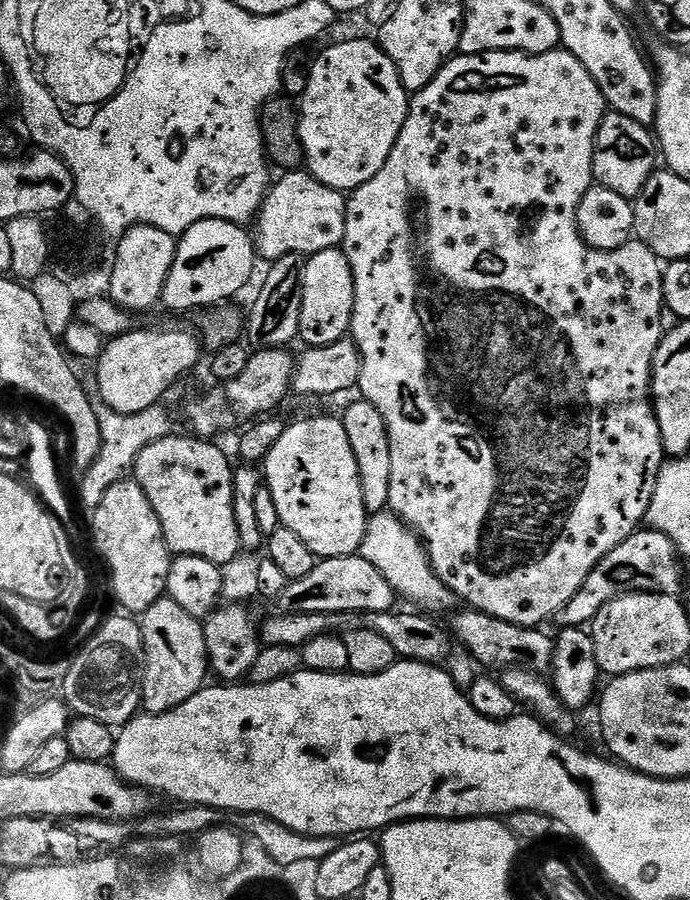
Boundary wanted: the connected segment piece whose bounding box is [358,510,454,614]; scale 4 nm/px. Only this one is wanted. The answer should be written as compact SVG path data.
M385 510L369 515L358 554L363 560L370 562L370 566L374 566L374 570L378 570L378 574L382 574L386 582L390 582L397 597L404 599L405 596L412 603L409 605L425 613L434 614L432 612L440 612L454 603L452 591L437 578L419 536L392 511Z

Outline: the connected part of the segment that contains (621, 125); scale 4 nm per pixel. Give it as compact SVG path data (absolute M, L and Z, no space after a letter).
M609 111L596 132L592 159L593 181L599 187L614 190L614 194L635 198L657 168L658 145L653 133L645 125L634 122L634 118Z

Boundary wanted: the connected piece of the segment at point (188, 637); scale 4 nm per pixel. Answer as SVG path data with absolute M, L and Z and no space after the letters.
M162 598L143 612L139 625L140 632L144 635L144 681L140 699L143 711L157 716L163 712L181 708L195 692L205 687L207 680L204 679L210 676L203 623L197 617L186 614L186 610L178 606L178 602Z

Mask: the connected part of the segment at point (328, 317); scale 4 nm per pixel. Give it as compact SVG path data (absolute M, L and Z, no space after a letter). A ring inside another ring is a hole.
M343 247L307 257L302 270L302 314L299 339L309 348L326 346L349 335L354 314L354 274Z

